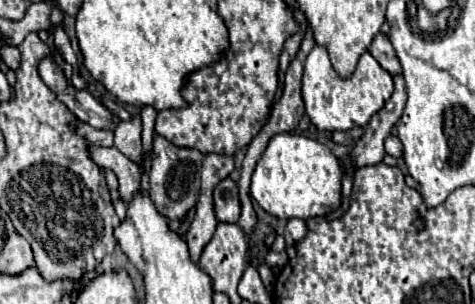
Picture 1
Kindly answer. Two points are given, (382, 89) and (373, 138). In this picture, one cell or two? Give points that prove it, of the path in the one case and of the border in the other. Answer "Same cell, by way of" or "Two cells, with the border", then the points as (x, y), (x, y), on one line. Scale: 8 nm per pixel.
Two cells, with the border (363, 128), (394, 93), (393, 76)

